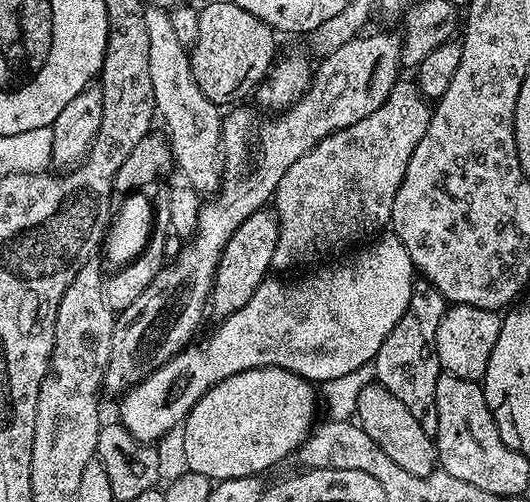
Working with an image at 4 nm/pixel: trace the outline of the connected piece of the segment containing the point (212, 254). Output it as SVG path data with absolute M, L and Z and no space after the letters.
M394 33L394 35L367 35L362 34L360 37L356 37L349 43L342 45L339 49L336 49L330 55L324 56L320 60L321 64L316 64L315 70L312 72L309 88L305 90L305 94L301 96L297 102L290 104L276 117L269 117L273 119L260 119L255 112L249 107L241 107L245 105L237 105L232 108L233 111L224 116L221 120L222 133L221 133L221 149L223 152L223 161L221 169L221 183L220 190L212 196L208 201L202 202L201 212L197 218L197 234L192 241L186 242L185 247L177 255L177 260L170 262L168 265L161 268L160 273L155 277L155 281L151 281L151 285L147 285L147 289L143 293L143 297L138 297L135 301L131 301L131 305L127 305L127 309L120 312L116 316L113 325L113 340L111 341L111 361L107 365L107 373L105 374L105 382L103 384L104 390L117 391L116 393L124 393L129 390L130 387L134 387L136 383L142 383L150 373L155 369L159 369L167 361L171 361L171 357L175 357L184 347L190 346L193 334L197 331L197 326L201 323L201 314L207 311L207 304L209 302L209 292L213 290L213 278L217 272L217 262L219 257L223 253L223 249L227 245L227 241L231 241L231 237L235 233L235 229L239 229L239 225L243 225L243 221L247 217L251 217L251 213L262 210L272 200L274 193L277 191L279 181L283 177L283 173L287 173L287 169L291 169L291 165L295 165L295 161L299 161L299 157L303 157L307 153L311 153L311 149L315 149L315 145L319 145L319 141L323 141L323 137L327 137L331 133L335 133L339 129L345 129L347 125L355 125L355 121L363 121L363 117L371 117L371 113L375 113L375 109L379 109L379 105L383 105L387 101L387 97L391 93L391 89L396 83L399 82L399 75L397 71L402 70L401 65L401 36Z

